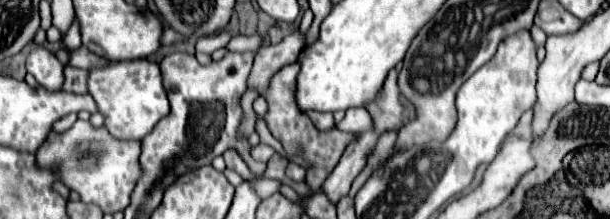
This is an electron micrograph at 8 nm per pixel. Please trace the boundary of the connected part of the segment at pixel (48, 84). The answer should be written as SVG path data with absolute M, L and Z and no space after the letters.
M41 45L33 47L29 51L29 55L27 55L25 67L27 67L27 73L31 73L39 81L41 87L45 87L49 91L61 89L61 83L63 83L63 65L45 47L41 47Z

